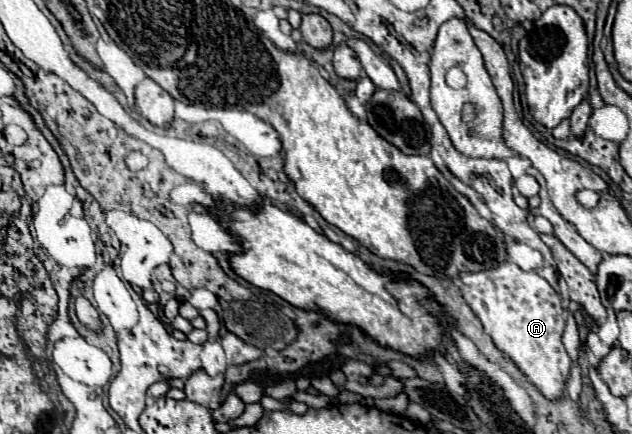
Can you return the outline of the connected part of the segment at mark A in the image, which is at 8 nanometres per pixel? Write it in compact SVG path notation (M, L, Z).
M505 262L493 270L461 272L461 294L479 316L485 332L493 342L521 368L521 372L541 390L543 396L555 400L565 392L565 376L571 358L561 344L565 320L561 314L561 296L535 272L525 272L513 262Z

